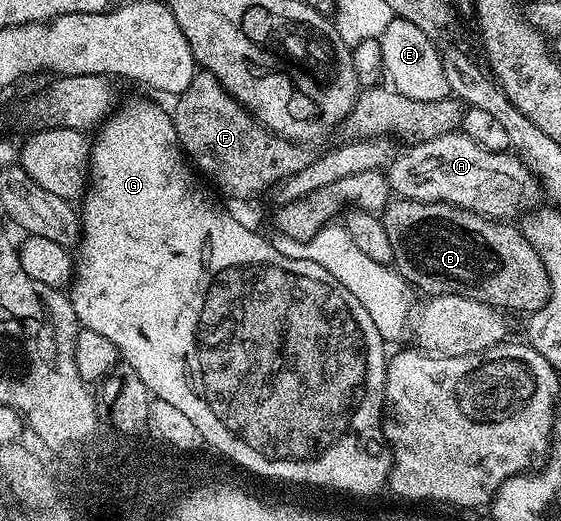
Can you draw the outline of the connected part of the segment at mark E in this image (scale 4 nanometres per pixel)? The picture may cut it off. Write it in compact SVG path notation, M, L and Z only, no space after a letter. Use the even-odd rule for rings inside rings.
M394 16L386 26L379 43L382 49L384 72L390 77L390 84L395 91L409 97L410 100L417 101L440 102L451 95L444 73L444 58L440 51L438 53L432 36L424 33L423 29L418 28L411 21Z

